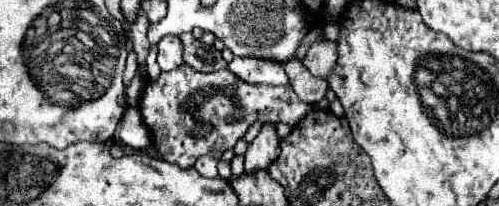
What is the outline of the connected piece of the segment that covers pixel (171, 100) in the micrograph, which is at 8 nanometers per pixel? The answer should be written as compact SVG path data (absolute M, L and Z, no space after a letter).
M188 65L162 73L158 81L146 85L140 99L140 113L144 123L152 129L156 151L164 161L176 163L184 169L192 167L204 153L212 153L220 159L226 149L232 149L236 141L244 137L250 121L280 123L276 125L276 135L278 139L284 139L288 131L306 117L306 113L310 113L310 109L312 107L308 103L296 97L292 87L250 85L226 69L200 73Z

